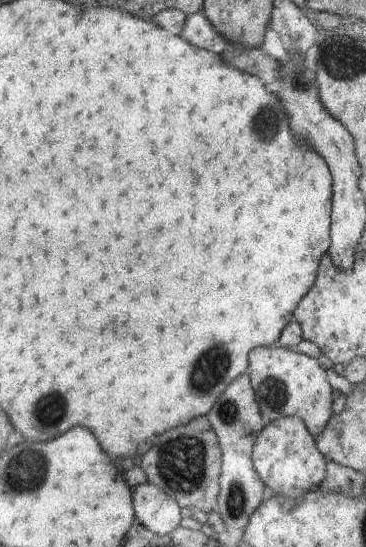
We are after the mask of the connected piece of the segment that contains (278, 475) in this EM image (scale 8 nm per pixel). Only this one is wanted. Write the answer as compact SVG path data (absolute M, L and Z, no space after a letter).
M294 416L271 421L263 429L256 440L252 459L267 488L271 487L277 495L300 497L313 486L319 487L326 478L325 460L317 437L310 433L303 420Z

